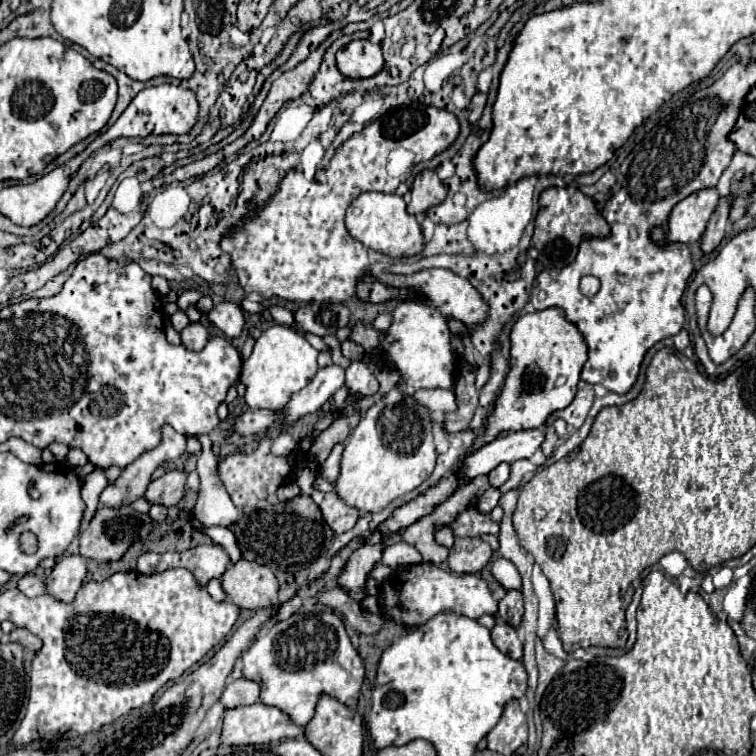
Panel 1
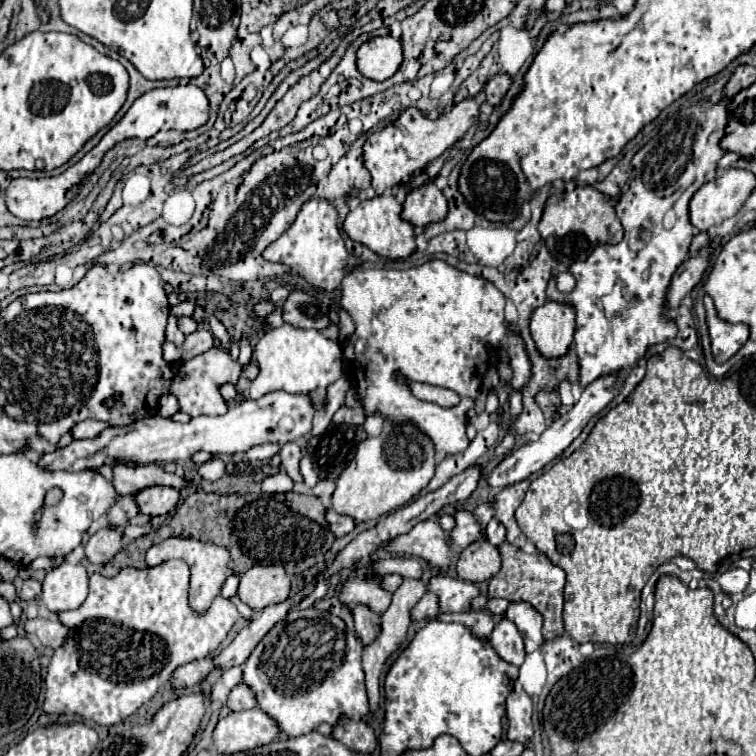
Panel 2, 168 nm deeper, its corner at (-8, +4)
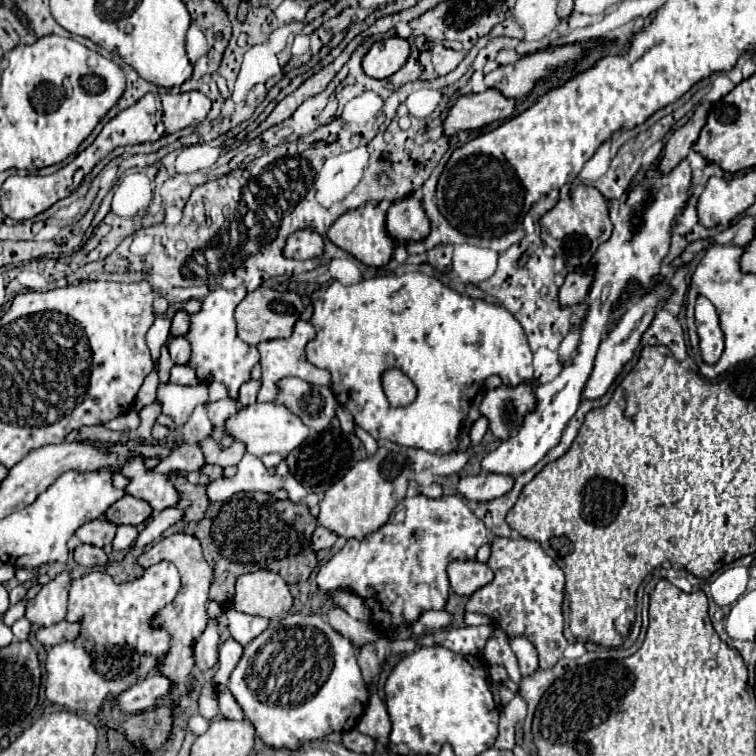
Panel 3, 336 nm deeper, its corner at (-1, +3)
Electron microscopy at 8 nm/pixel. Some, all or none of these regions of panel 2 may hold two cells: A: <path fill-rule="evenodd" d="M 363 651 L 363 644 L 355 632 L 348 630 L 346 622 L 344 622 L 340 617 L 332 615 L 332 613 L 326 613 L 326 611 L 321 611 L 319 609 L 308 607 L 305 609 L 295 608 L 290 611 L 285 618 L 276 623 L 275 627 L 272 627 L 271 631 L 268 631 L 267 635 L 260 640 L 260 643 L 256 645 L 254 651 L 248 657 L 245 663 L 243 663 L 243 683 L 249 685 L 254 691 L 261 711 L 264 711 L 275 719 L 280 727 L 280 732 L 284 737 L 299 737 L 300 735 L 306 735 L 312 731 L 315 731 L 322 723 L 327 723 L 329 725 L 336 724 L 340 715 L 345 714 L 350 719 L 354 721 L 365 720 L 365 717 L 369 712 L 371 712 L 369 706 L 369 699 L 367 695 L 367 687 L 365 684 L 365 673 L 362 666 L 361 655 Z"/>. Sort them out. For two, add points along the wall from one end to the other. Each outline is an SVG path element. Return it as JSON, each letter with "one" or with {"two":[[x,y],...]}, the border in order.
{"A":"one"}

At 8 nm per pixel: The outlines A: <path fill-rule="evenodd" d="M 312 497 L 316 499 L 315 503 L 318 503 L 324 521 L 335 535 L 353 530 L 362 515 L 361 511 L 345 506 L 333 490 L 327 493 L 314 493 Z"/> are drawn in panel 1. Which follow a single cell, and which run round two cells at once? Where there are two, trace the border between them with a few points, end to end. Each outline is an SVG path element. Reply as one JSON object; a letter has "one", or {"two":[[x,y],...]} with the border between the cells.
{"A":"one"}

